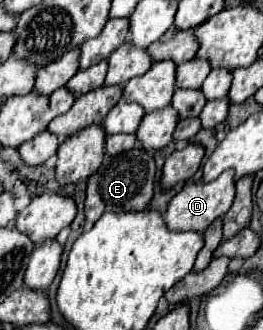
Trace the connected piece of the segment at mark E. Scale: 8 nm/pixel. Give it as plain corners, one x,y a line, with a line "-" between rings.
133,147
127,153
115,157
105,157
101,167
87,181
87,199
85,199
85,217
89,223
95,223
105,211
143,211
153,197
155,187
155,159
143,147

